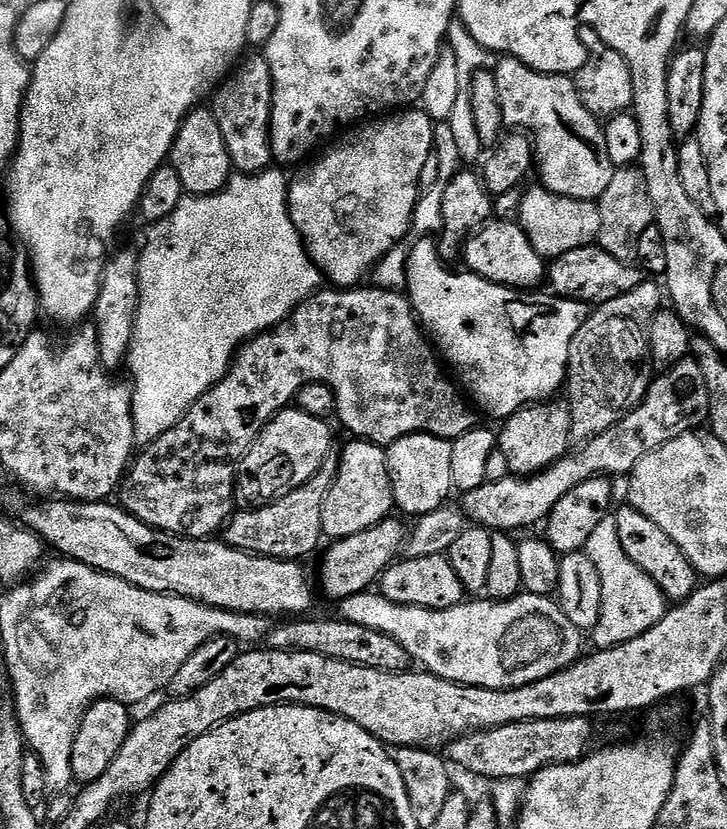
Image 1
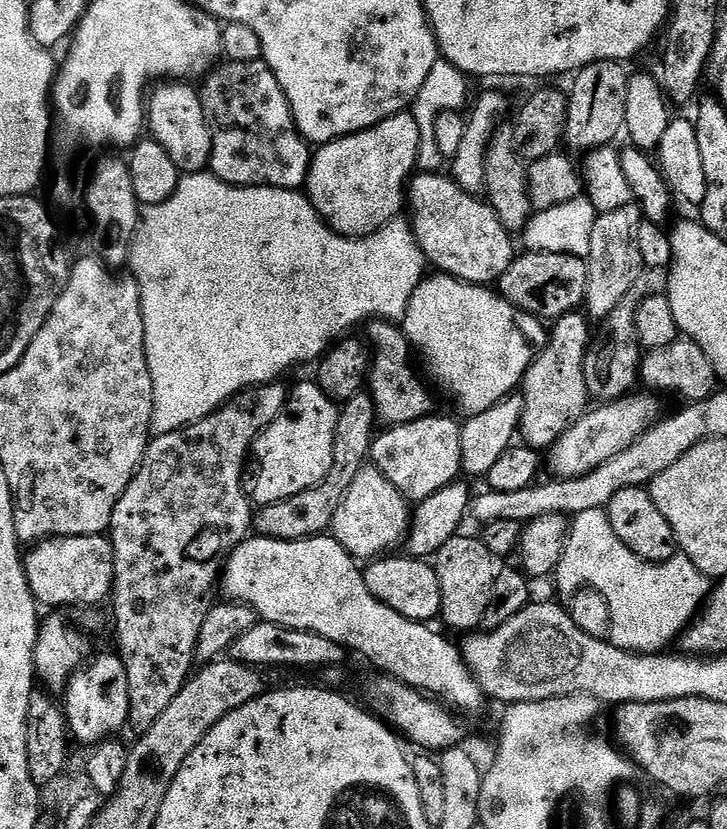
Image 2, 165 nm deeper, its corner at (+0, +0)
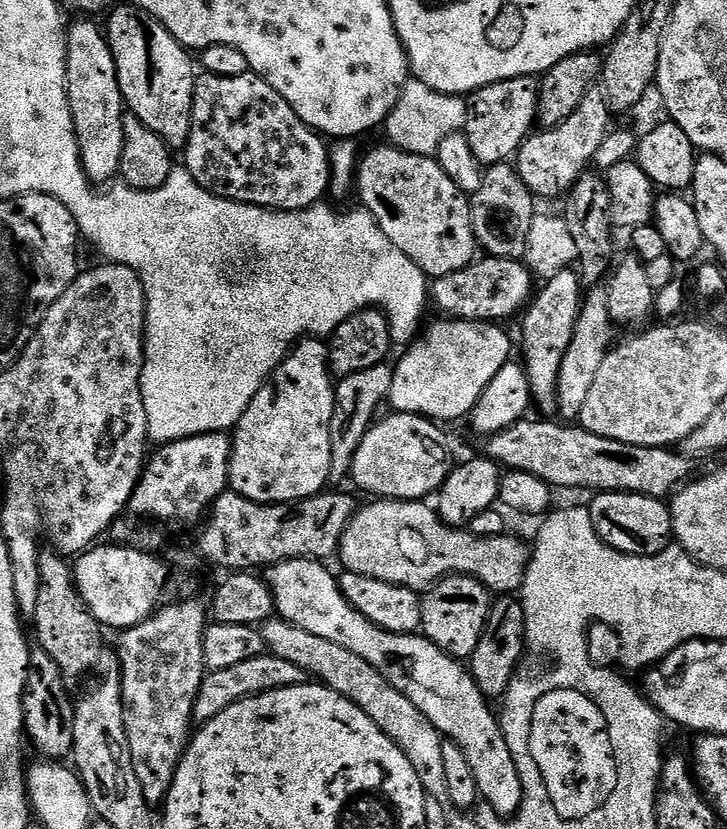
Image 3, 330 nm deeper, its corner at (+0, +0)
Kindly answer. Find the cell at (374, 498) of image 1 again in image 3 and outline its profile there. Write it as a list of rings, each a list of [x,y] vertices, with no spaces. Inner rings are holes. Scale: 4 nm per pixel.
[[[373,499],[359,509],[352,517],[348,529],[340,539],[338,560],[344,563],[347,571],[365,576],[366,578],[378,578],[382,582],[390,582],[398,586],[427,590],[446,576],[472,576],[480,580],[484,587],[493,594],[516,594],[524,584],[528,563],[530,561],[529,545],[515,540],[512,534],[502,536],[475,536],[470,530],[464,528],[451,528],[439,511],[432,508],[428,502],[419,500],[386,500]]]

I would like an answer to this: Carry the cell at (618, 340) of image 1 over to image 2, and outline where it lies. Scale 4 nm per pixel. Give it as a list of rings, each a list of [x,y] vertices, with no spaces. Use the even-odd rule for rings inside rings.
[[[650,268],[641,272],[638,282],[628,291],[628,296],[610,314],[599,321],[600,333],[591,337],[588,352],[584,355],[584,377],[589,397],[596,402],[623,400],[637,387],[640,379],[640,361],[642,349],[640,339],[634,326],[636,306],[647,296],[658,296],[667,293],[668,273],[662,268]]]

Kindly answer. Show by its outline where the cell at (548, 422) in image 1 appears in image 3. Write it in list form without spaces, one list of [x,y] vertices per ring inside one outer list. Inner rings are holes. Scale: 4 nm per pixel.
[[[565,270],[547,281],[544,290],[535,295],[523,313],[522,321],[524,325],[520,328],[520,336],[524,339],[524,357],[522,363],[528,373],[528,384],[532,387],[532,398],[535,407],[541,408],[541,413],[552,414],[558,408],[558,389],[560,386],[560,371],[562,370],[563,359],[566,358],[567,351],[570,350],[570,342],[574,338],[574,326],[580,317],[582,301],[586,292],[580,289],[580,280],[575,276],[575,271]]]

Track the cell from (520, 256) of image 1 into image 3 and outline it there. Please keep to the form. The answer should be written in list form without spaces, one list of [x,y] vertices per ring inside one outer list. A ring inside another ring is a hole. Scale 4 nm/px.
[[[372,148],[363,153],[358,164],[358,192],[363,207],[382,226],[382,234],[406,254],[429,278],[454,274],[478,256],[476,230],[472,224],[472,205],[469,197],[450,182],[450,174],[442,170],[442,166],[430,156],[419,156],[403,152],[401,148]]]

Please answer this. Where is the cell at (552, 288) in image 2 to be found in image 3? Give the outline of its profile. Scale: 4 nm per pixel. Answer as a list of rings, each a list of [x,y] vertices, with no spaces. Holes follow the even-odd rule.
[[[485,255],[454,274],[435,277],[430,284],[430,300],[433,305],[437,304],[444,311],[441,313],[445,317],[453,320],[505,322],[504,320],[510,319],[511,316],[517,315],[516,317],[519,317],[527,309],[534,296],[532,280],[534,281],[534,273],[527,264],[519,260],[511,260],[510,258]]]

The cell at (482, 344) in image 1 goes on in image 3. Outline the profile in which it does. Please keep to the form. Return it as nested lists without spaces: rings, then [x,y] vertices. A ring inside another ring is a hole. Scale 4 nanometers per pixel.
[[[439,319],[407,345],[408,353],[395,365],[387,403],[393,404],[396,412],[427,416],[437,422],[465,419],[482,398],[482,390],[513,359],[512,340],[496,322]]]

